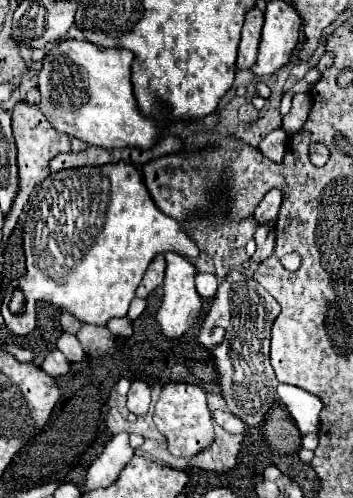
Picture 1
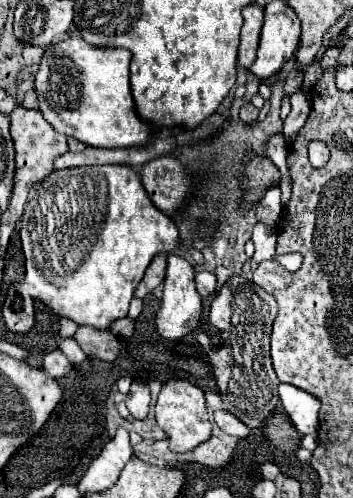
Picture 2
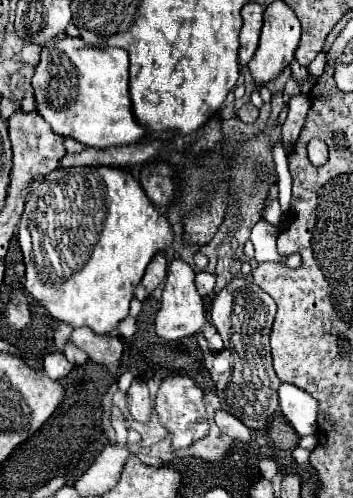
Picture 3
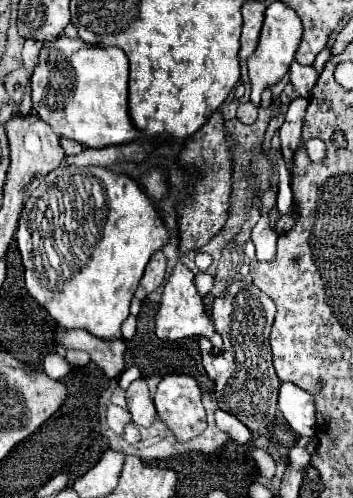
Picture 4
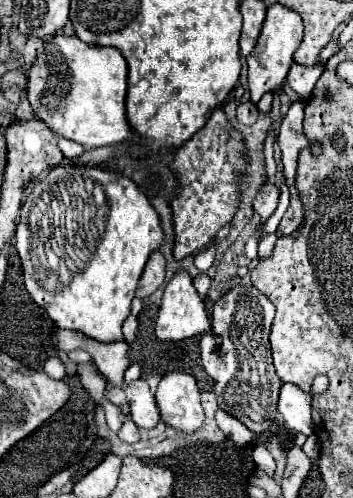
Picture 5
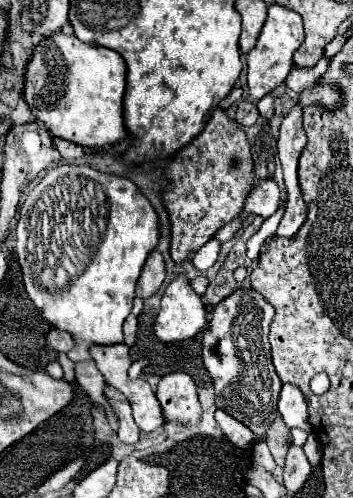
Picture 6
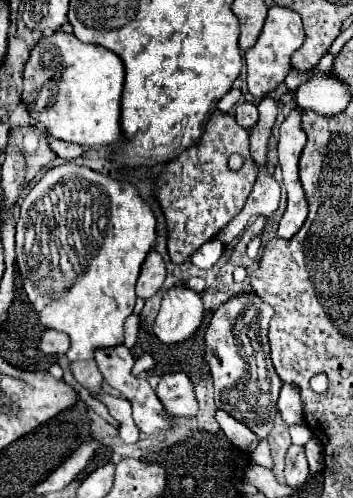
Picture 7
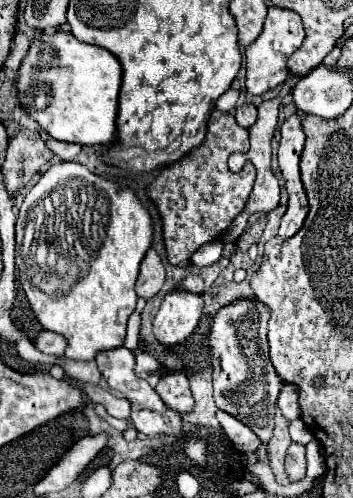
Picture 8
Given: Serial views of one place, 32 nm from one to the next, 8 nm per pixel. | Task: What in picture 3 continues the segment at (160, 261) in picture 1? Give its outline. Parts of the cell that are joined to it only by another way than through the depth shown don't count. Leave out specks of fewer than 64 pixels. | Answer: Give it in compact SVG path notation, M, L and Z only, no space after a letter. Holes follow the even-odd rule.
M158 252L158 254L152 258L152 262L148 264L146 274L144 274L142 282L138 284L134 296L136 296L138 300L144 300L150 292L154 292L154 290L164 282L164 278L166 278L166 268L168 268L166 256L164 256L162 252Z

